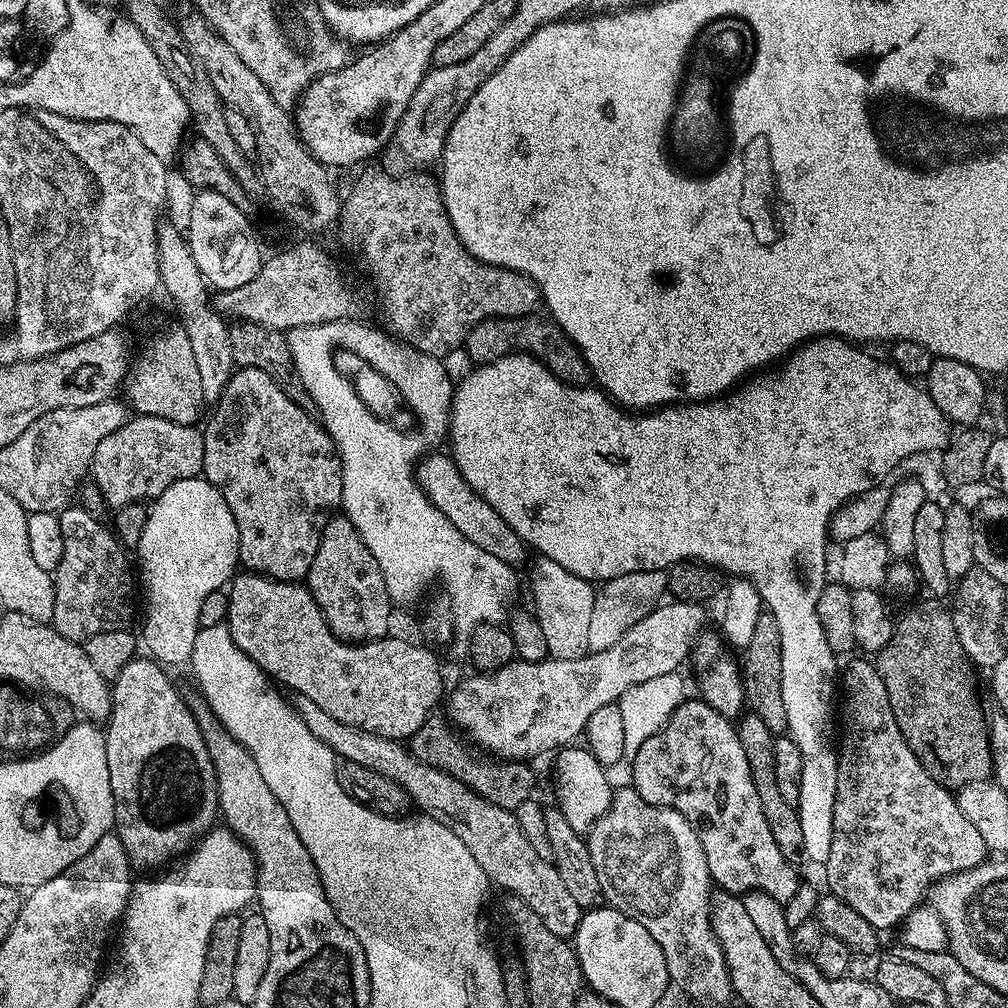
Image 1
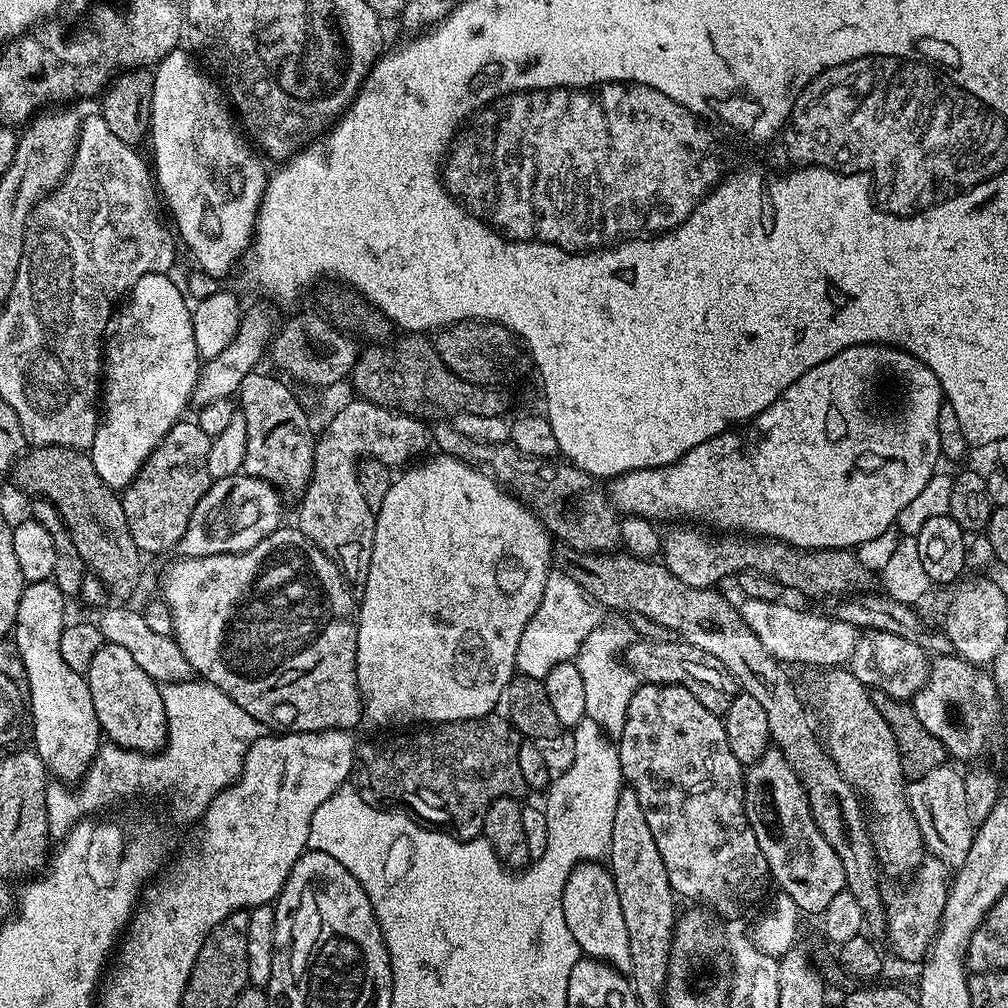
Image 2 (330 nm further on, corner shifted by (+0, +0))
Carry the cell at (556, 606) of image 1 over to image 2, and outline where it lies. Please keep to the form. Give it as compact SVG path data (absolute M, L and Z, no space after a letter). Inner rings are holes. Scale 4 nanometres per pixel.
M624 618L612 619L616 620L605 619L600 627L595 628L590 634L590 638L586 638L586 642L580 647L580 653L575 658L575 664L579 673L582 674L583 689L586 690L585 717L595 724L597 729L604 733L605 737L619 738L624 733L626 714L638 687L638 677L622 659L622 653L634 639L633 625L631 623L627 624L624 621L627 619Z

